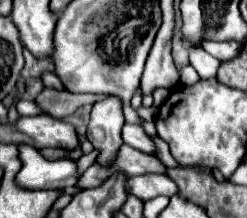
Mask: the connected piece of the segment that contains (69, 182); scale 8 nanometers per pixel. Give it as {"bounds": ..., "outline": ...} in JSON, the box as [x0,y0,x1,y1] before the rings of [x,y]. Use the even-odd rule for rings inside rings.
{"bounds":[16,144,78,190],"outline":[[[20,144],[22,170],[16,180],[24,188],[42,190],[42,188],[74,188],[78,184],[78,166],[72,160],[46,160],[34,146]]]}

